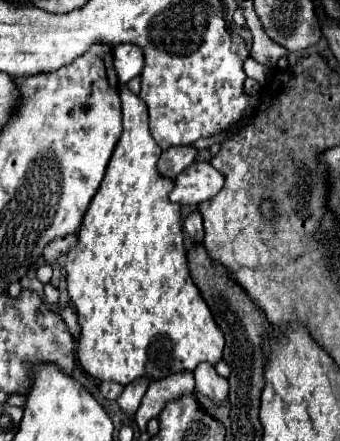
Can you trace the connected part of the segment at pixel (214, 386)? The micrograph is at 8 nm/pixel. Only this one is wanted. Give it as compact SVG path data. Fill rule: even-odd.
M201 363L195 369L195 389L197 393L213 399L217 405L227 401L229 395L229 383L221 375L217 375L215 367L209 363Z

